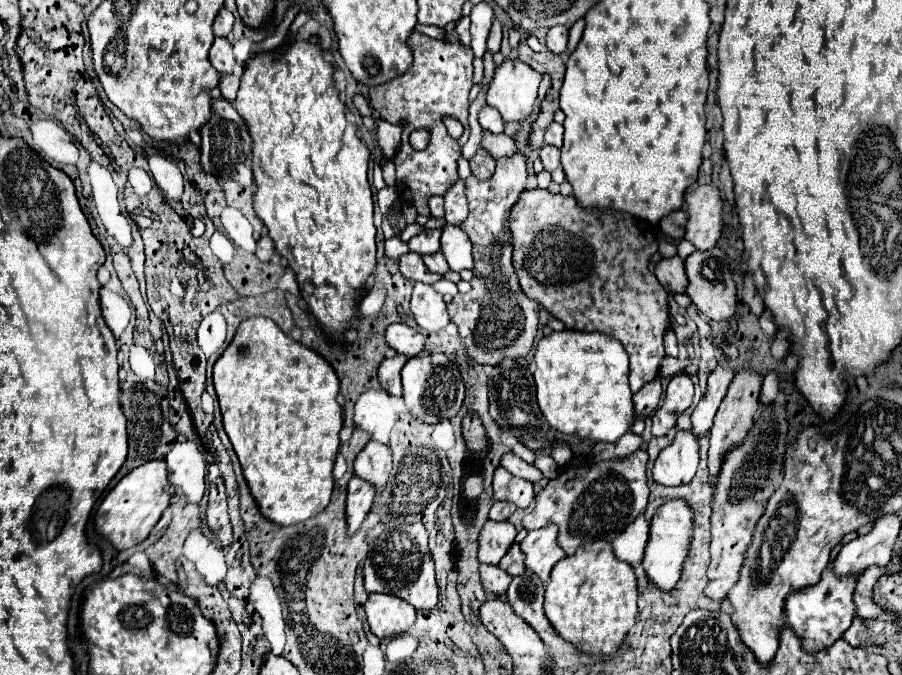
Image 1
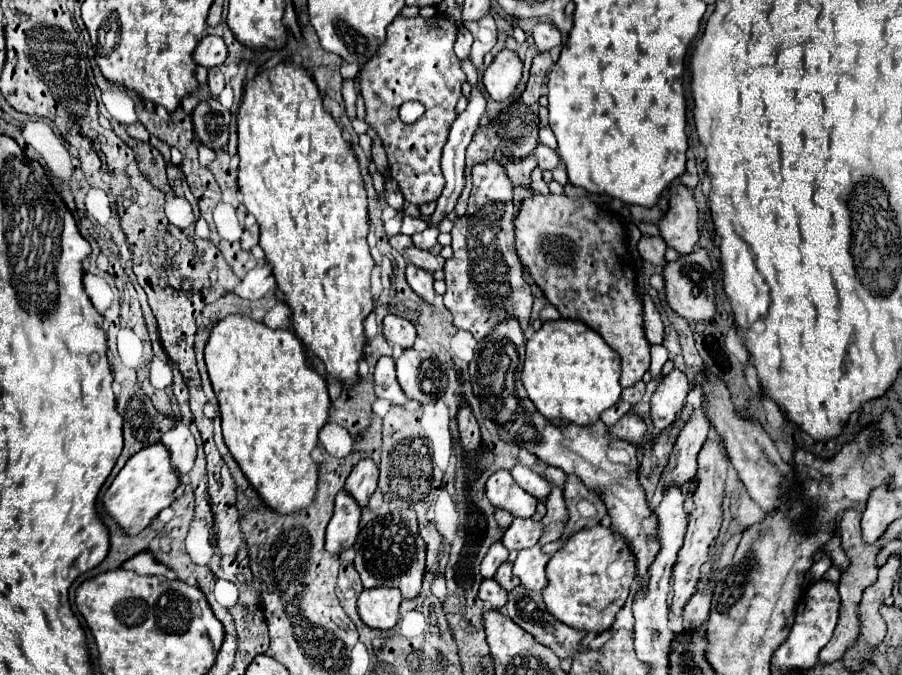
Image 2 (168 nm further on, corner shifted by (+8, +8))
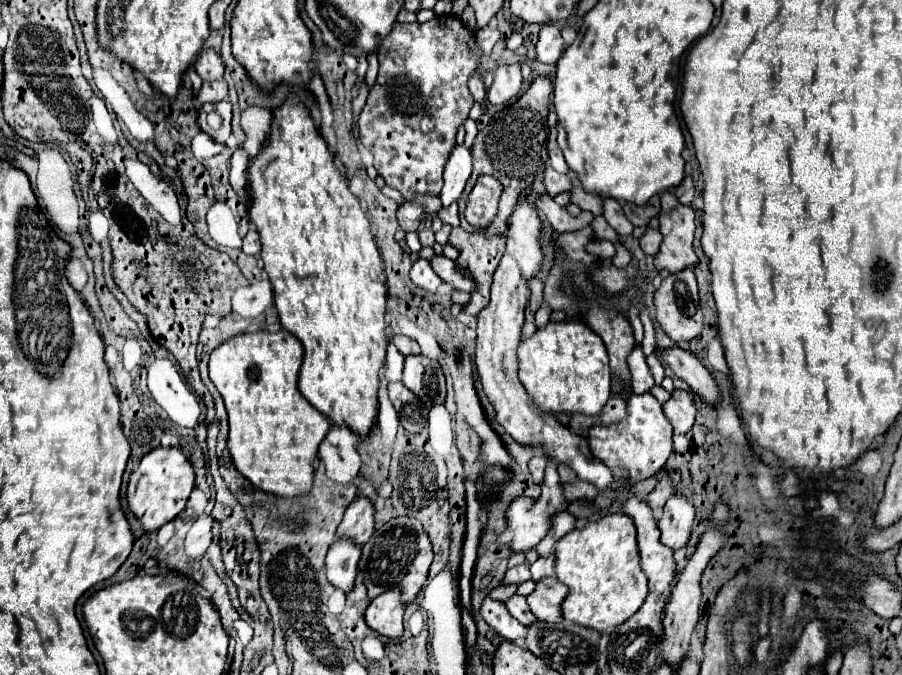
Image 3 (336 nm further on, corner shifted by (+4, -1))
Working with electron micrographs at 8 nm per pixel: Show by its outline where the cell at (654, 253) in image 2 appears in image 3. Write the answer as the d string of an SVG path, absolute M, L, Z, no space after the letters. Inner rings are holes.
M649 229L643 237L641 237L641 249L643 249L643 253L647 253L647 255L657 255L657 251L659 251L659 247L661 247L661 233L659 231L653 231L653 229Z

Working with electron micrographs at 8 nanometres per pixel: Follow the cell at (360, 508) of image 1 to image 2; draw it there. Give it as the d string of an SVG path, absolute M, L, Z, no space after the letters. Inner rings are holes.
M339 492L335 500L335 512L325 532L325 548L333 556L339 556L341 552L349 550L357 538L359 532L359 518L361 508L355 504L355 500L347 498L345 492Z

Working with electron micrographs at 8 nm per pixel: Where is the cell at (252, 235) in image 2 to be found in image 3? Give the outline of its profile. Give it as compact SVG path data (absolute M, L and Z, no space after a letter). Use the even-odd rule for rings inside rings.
M251 225L249 233L247 233L245 239L243 239L243 253L247 253L247 255L257 255L259 251L261 251L261 241L259 241L257 229Z

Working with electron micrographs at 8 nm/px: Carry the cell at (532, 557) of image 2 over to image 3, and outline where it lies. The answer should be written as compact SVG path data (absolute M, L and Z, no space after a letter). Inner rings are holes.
M545 577L535 585L535 591L527 595L531 613L539 621L561 621L561 601L567 595L567 587L557 577Z

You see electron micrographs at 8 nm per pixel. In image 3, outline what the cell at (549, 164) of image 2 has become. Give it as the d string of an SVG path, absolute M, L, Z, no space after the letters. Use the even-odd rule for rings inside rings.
M551 165L545 167L545 179L543 179L545 187L547 187L547 193L553 197L561 191L569 191L571 189L571 179L569 175L563 175L563 173L557 173Z

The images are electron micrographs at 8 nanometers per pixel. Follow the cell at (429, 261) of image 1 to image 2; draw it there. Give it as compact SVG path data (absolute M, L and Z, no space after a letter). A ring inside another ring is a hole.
M425 228L423 232L413 234L411 240L415 242L417 248L421 248L421 250L429 250L429 248L433 248L433 246L437 244L437 236L439 236L439 230L437 230L437 228Z

